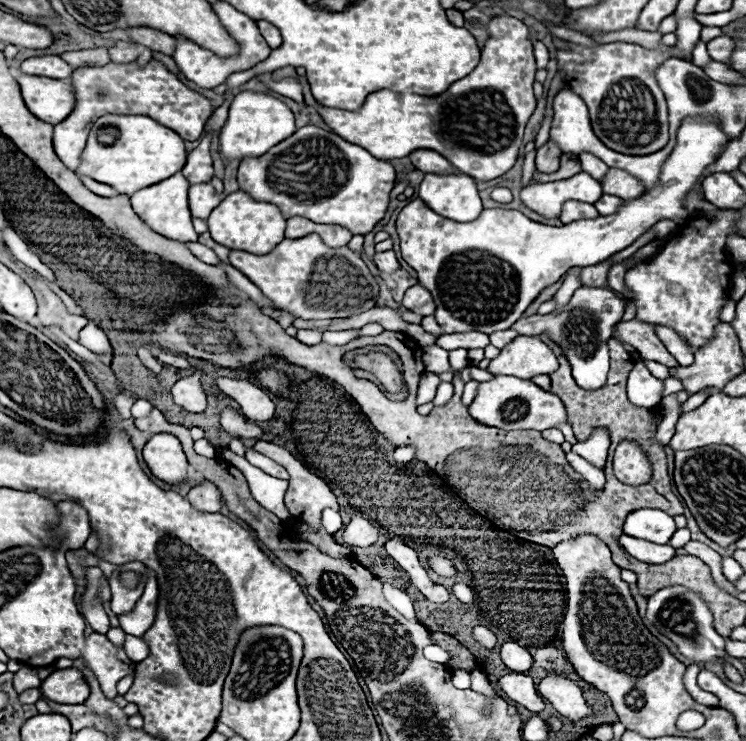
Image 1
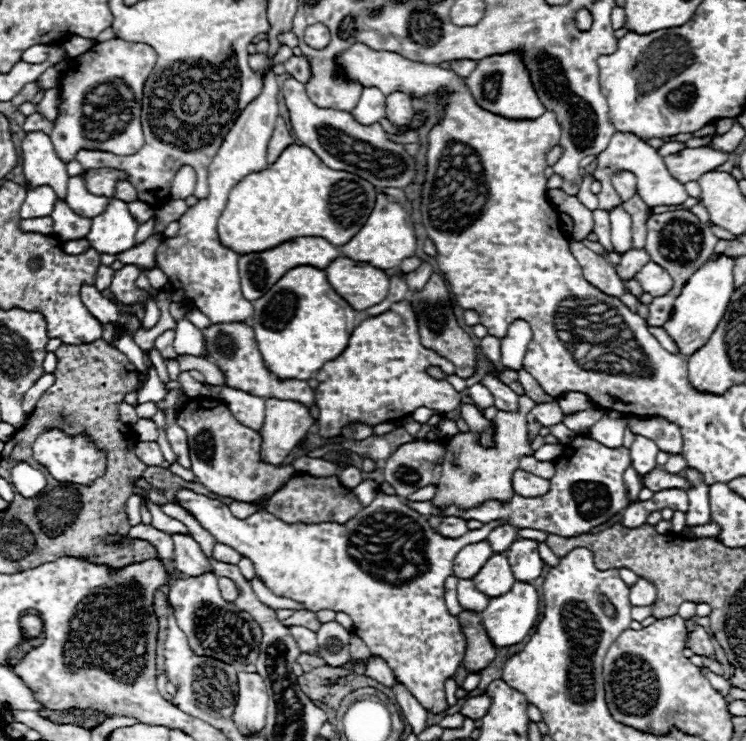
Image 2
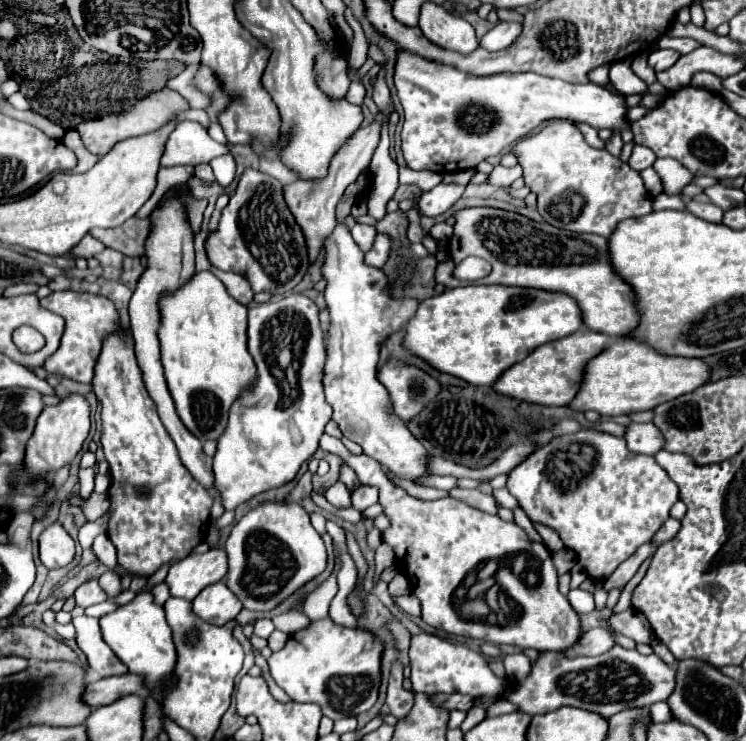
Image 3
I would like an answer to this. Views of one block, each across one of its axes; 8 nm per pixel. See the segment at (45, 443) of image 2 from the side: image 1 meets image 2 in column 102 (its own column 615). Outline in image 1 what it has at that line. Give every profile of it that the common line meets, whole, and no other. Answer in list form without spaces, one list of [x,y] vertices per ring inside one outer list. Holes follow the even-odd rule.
[[[622,442],[614,452],[614,474],[624,482],[638,486],[640,482],[648,482],[650,464],[636,442]]]

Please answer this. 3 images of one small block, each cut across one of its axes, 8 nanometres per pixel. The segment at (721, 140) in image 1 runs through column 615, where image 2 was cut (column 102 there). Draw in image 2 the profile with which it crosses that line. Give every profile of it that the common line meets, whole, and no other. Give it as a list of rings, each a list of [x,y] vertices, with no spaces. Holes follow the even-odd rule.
[[[112,198],[108,208],[92,218],[92,228],[86,240],[100,254],[122,254],[134,248],[136,230],[138,222],[130,216],[126,202]]]

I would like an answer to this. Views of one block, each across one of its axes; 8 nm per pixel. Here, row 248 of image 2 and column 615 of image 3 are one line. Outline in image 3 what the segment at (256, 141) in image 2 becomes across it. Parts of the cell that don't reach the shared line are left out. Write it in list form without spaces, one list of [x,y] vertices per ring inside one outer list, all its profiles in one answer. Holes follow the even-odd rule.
[[[554,120],[544,130],[522,138],[514,146],[518,164],[524,168],[526,186],[538,194],[540,216],[564,230],[610,236],[620,220],[652,212],[652,198],[636,170],[606,150],[588,146],[582,132],[570,120]],[[574,192],[584,198],[584,208],[574,220]]]

